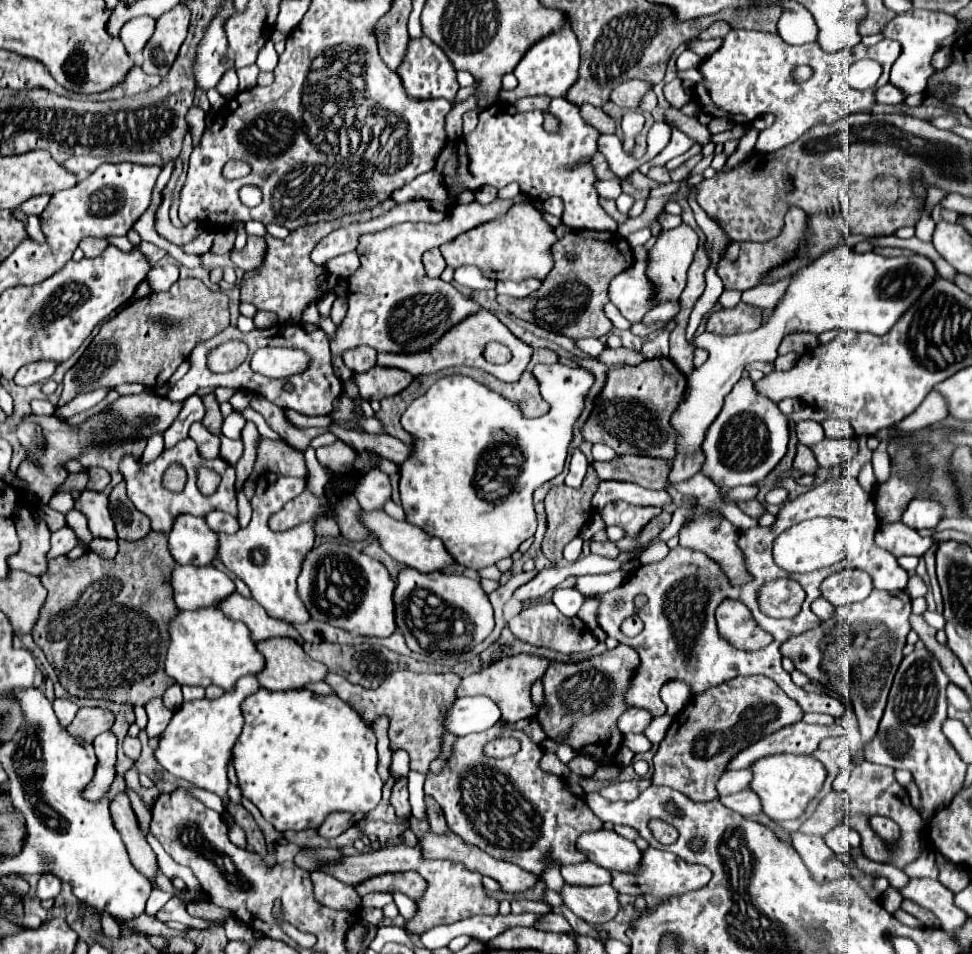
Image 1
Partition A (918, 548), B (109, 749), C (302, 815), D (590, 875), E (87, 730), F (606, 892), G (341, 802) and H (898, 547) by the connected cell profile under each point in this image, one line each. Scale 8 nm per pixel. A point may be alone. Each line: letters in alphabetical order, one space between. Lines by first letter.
A H
B
C G
D
E
F

